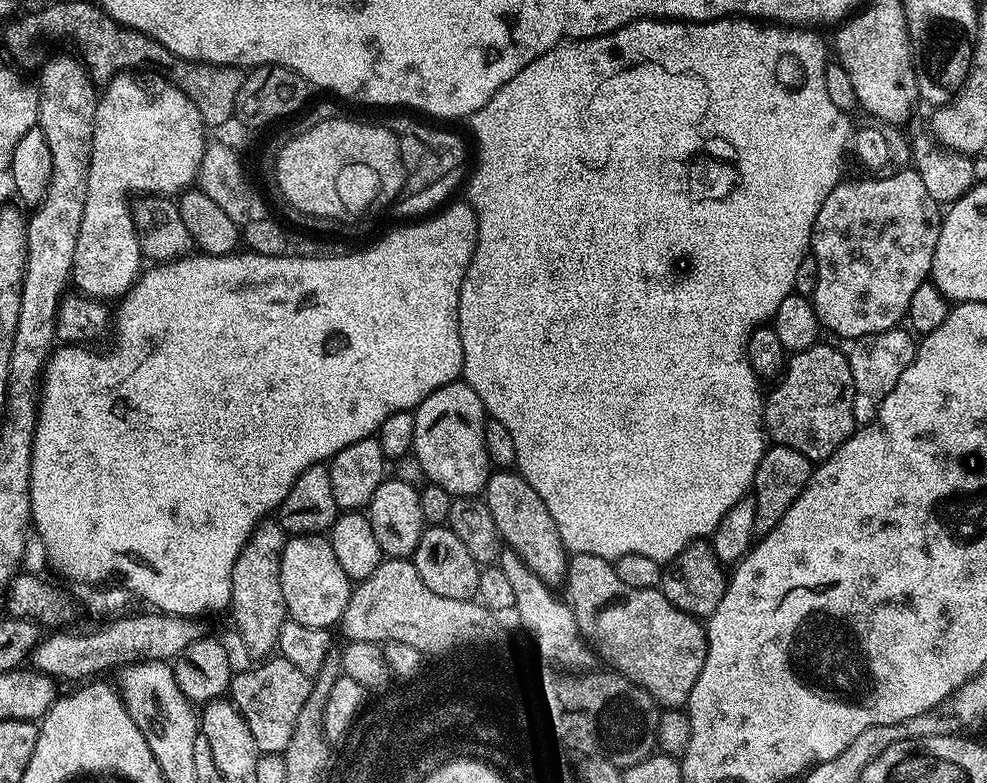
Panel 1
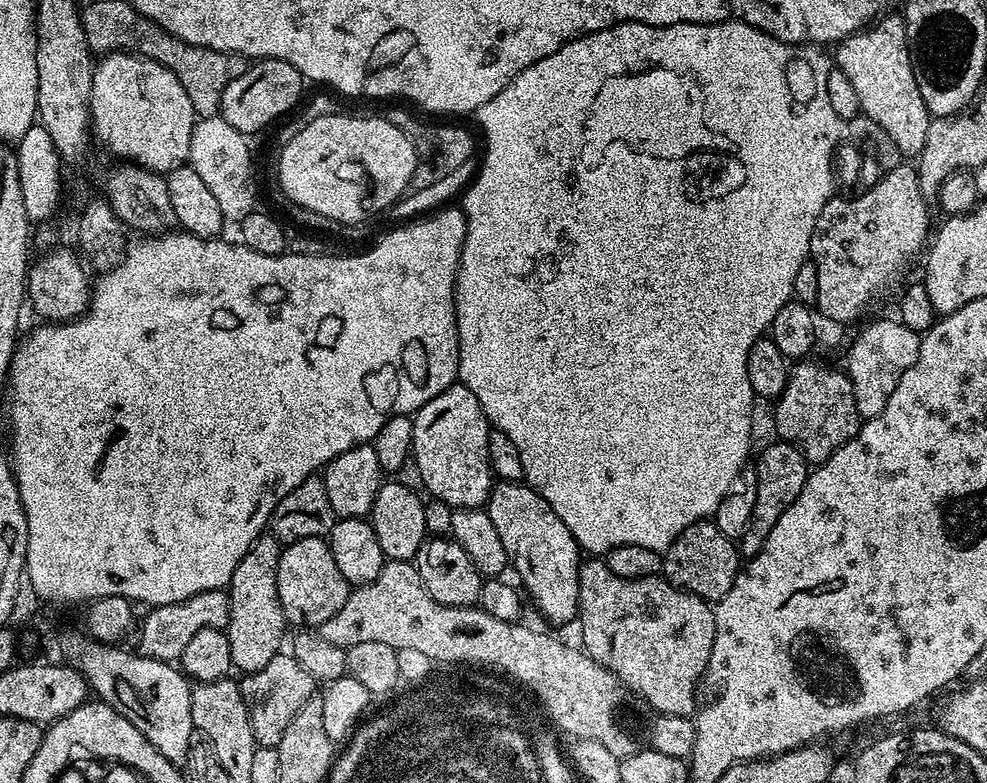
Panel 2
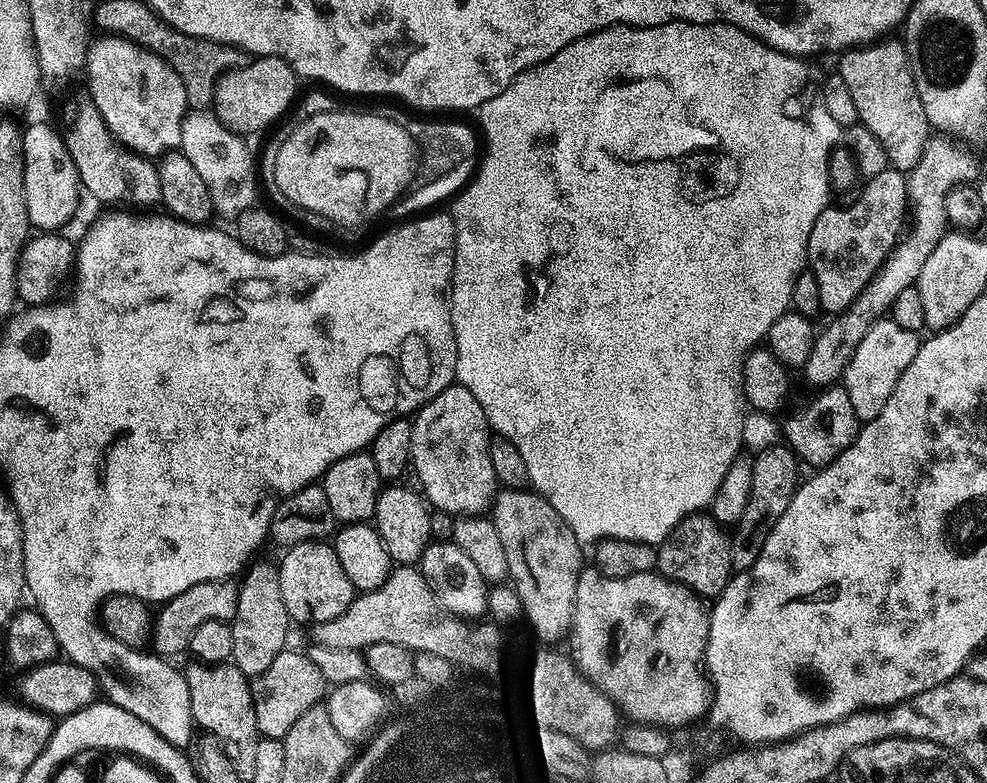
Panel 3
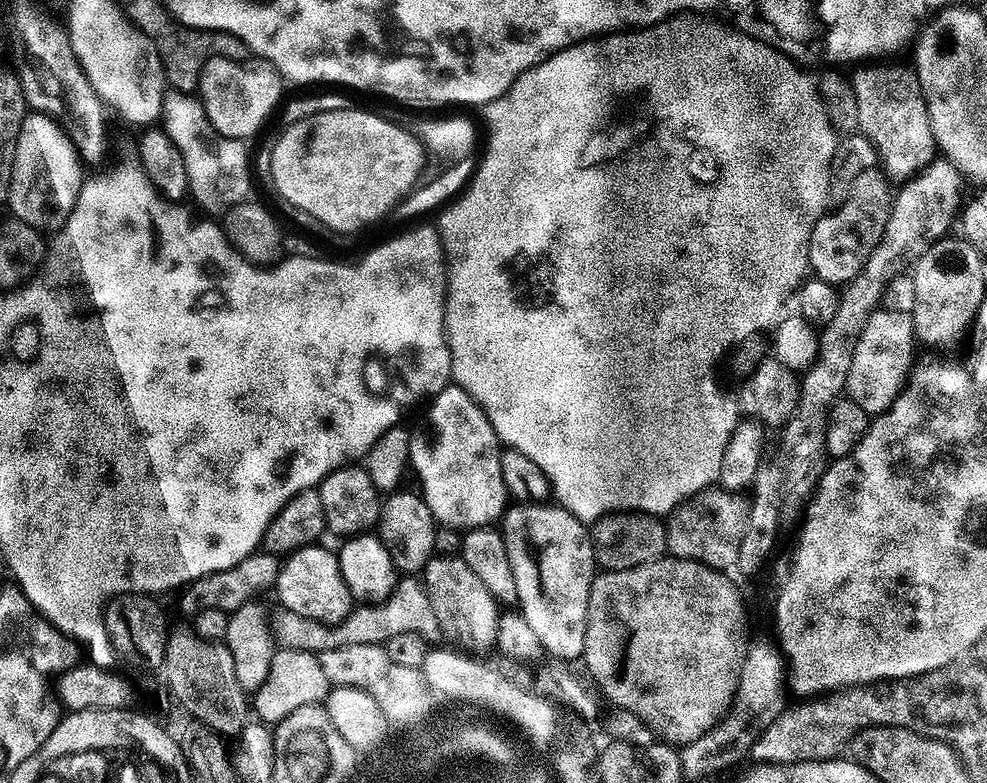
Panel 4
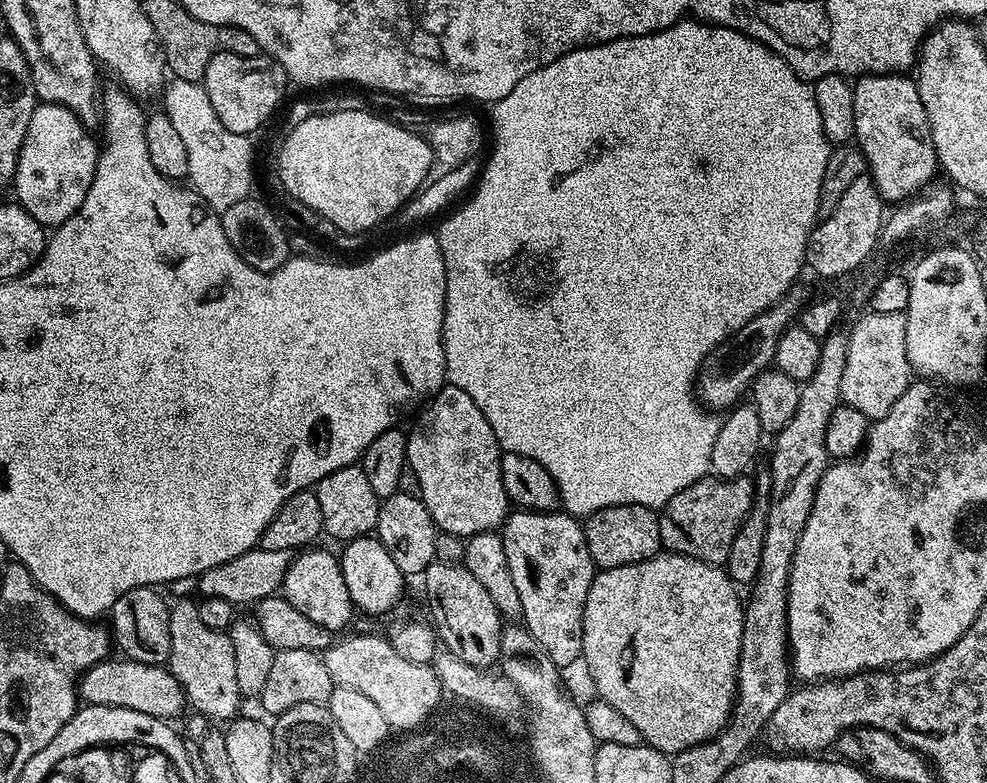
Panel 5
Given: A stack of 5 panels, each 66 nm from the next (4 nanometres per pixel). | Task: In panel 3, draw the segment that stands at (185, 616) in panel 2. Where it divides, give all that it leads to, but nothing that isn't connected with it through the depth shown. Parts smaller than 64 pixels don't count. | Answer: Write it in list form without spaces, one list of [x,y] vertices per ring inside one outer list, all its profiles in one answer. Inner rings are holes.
[[[235,579],[211,580],[210,582],[198,582],[198,586],[190,586],[190,590],[182,590],[174,598],[165,600],[159,605],[152,625],[151,647],[155,655],[161,658],[173,658],[181,651],[187,649],[190,642],[190,634],[202,626],[202,622],[211,620],[231,621],[238,606],[239,583]]]

